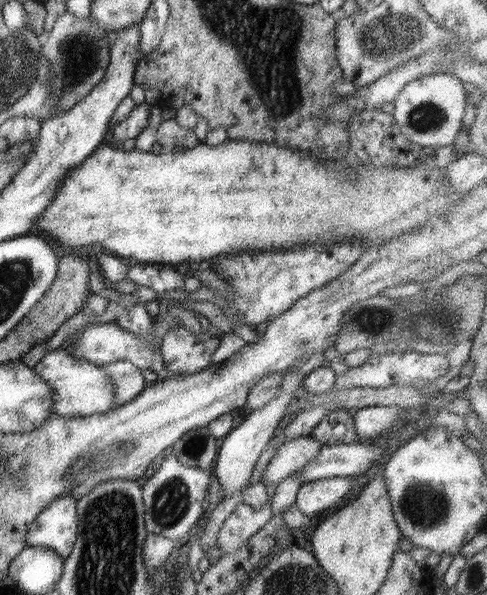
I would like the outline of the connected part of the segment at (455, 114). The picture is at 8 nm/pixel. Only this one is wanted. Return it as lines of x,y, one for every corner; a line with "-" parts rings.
434,73
409,81
394,103
394,119
402,133
410,141
425,148
437,148
454,143
462,127
464,107
466,107
466,90
457,77
448,73

